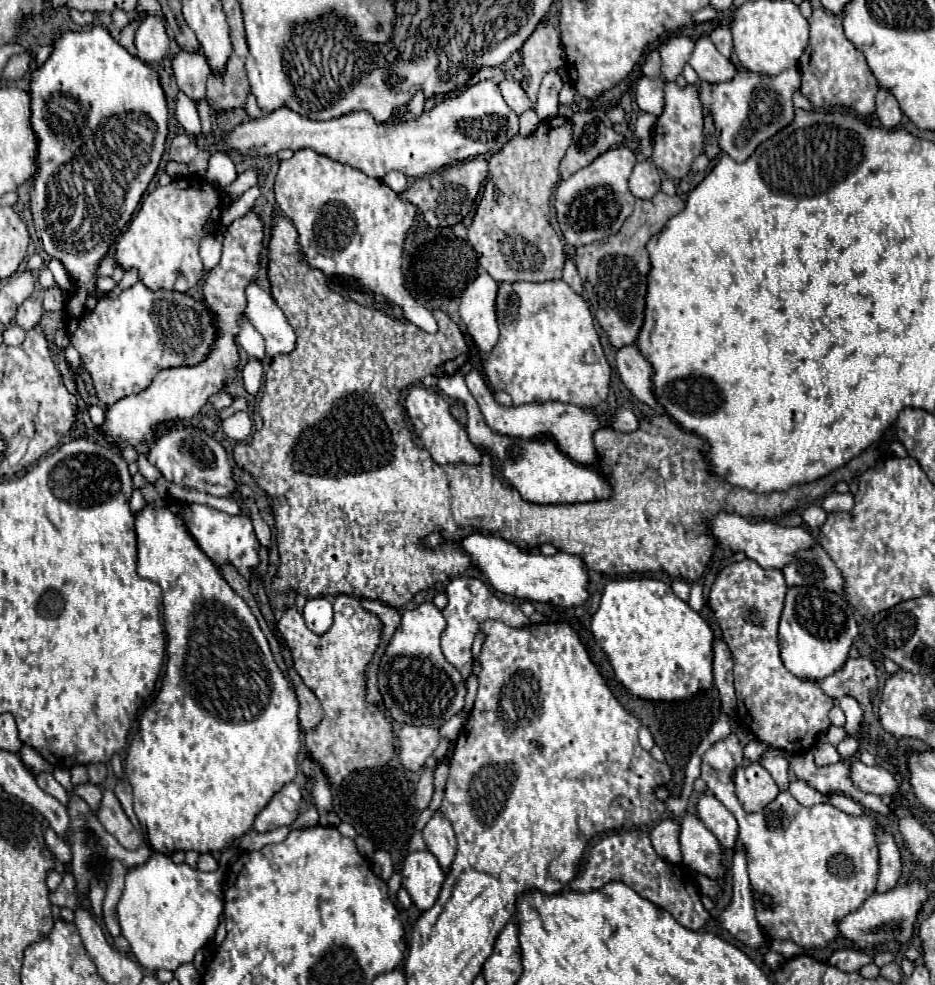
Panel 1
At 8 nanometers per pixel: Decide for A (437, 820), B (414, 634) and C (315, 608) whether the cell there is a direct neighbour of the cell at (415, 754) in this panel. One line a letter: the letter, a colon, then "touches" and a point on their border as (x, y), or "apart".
A: apart
B: touches (420, 725)
C: apart

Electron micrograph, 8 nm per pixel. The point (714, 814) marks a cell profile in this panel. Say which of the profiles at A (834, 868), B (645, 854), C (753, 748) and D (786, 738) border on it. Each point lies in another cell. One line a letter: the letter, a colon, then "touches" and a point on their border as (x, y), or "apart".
A: touches (728, 811)
B: apart
C: apart
D: apart

